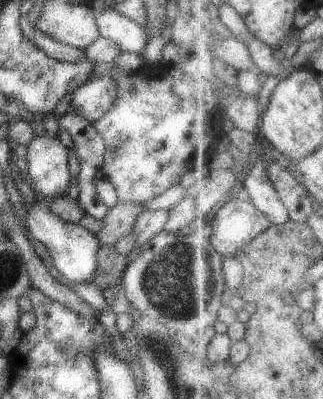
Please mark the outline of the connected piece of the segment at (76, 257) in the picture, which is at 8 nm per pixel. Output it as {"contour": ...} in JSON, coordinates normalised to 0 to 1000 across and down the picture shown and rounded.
{"contour":[[[146,504],[105,506],[74,516],[74,554],[93,599],[111,599],[139,614],[167,669],[183,684],[223,709],[279,709],[303,664],[303,622],[310,609],[303,596],[245,561],[201,556],[176,539],[167,539],[149,516]]]}

